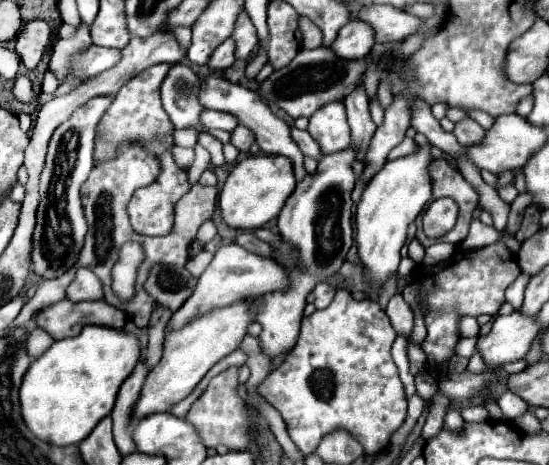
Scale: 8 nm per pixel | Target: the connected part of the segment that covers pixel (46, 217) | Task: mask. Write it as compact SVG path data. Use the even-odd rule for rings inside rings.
M112 97L90 99L88 103L78 107L72 117L64 121L50 137L46 165L40 175L40 205L36 211L36 227L32 233L32 267L34 273L42 279L56 279L70 267L74 267L84 247L88 225L84 219L80 187L92 171L96 125L110 103Z

